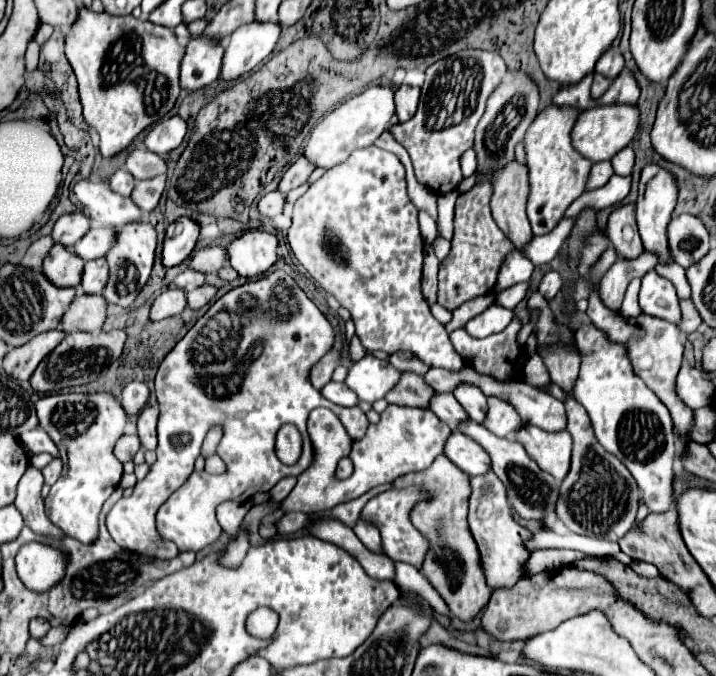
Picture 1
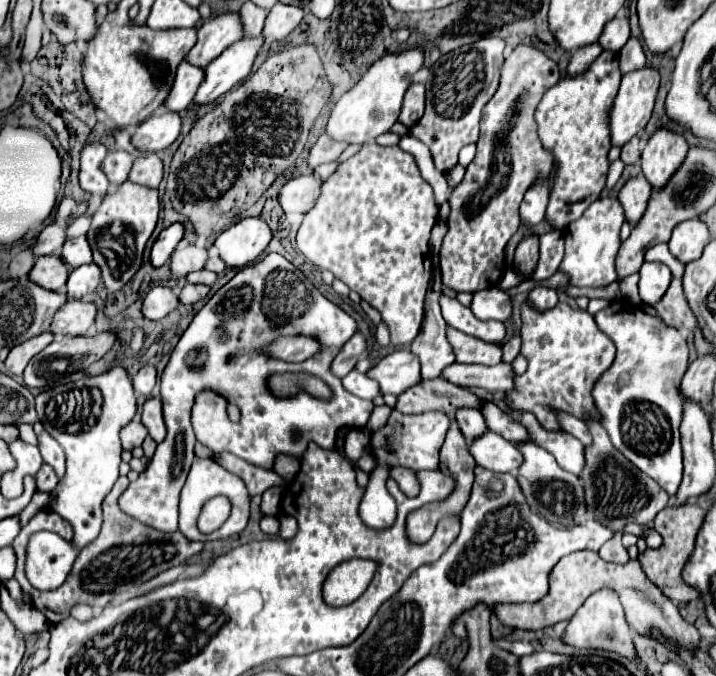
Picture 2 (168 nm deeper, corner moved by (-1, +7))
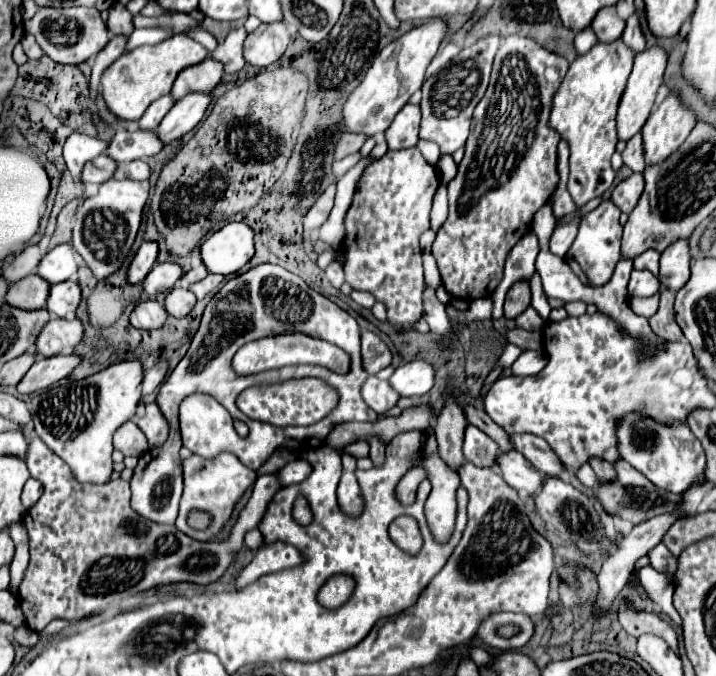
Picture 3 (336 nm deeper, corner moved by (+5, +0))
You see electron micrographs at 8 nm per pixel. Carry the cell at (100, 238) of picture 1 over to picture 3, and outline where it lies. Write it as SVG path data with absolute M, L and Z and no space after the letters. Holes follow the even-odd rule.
M59 244L47 252L41 260L37 274L43 276L49 284L59 284L65 280L75 280L79 270L79 258L71 244Z

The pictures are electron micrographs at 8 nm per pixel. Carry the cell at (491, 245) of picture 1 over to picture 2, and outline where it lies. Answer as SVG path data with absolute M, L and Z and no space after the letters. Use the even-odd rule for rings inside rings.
M517 45L511 55L505 59L501 69L501 83L491 97L491 101L483 107L481 117L481 135L477 141L477 155L467 165L467 173L463 181L451 189L449 205L451 213L447 219L449 231L441 245L441 277L443 283L455 289L457 293L467 291L475 293L481 289L495 287L505 269L505 247L509 239L519 229L519 205L527 189L531 189L539 179L547 179L553 167L553 153L541 147L541 139L537 135L535 109L543 97L543 93L553 87L561 79L557 63L553 63L545 53L537 51L529 45Z

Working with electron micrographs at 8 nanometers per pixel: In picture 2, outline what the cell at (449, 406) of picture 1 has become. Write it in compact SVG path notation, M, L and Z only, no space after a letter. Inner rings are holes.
M459 409L455 413L455 421L459 423L459 427L469 443L473 439L477 439L477 435L483 435L485 431L489 431L489 427L485 427L485 417L481 415L479 409Z

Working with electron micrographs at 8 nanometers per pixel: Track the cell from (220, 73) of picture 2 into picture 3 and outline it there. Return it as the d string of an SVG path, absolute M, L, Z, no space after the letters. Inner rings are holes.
M213 90L211 92L191 92L183 96L175 106L169 110L169 114L163 118L159 124L159 138L163 138L165 144L181 138L189 130L193 130L199 120L205 116L209 104L213 100Z

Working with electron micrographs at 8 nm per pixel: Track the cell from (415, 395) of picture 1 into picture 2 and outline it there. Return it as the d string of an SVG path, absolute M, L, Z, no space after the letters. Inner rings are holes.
M443 377L423 379L419 385L407 389L395 409L401 413L425 413L425 411L443 411L445 415L455 413L461 407L481 409L481 399L465 387L457 387Z

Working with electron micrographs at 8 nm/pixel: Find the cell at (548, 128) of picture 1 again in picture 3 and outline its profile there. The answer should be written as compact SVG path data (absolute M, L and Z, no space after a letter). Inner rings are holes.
M597 42L587 54L575 58L553 96L549 126L569 144L569 192L577 208L603 196L603 192L613 184L615 172L611 170L611 154L617 144L615 114L633 58L635 54L631 54L623 42Z

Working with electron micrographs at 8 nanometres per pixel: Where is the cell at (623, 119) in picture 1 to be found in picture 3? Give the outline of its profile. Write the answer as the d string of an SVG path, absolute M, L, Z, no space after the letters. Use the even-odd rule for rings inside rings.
M653 46L649 50L643 50L641 54L635 56L635 64L633 64L633 70L629 74L629 80L627 80L625 92L623 92L621 102L619 102L619 110L617 110L617 136L619 136L619 140L625 140L627 142L647 122L647 118L649 118L649 114L653 110L653 104L655 104L657 88L663 82L665 64L667 64L667 54L659 46Z

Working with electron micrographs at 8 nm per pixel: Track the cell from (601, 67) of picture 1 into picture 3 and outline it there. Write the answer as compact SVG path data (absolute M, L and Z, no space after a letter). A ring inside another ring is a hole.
M609 6L607 10L599 10L599 14L595 16L595 22L591 22L593 32L597 34L599 42L615 42L621 38L623 30L625 30L625 22L621 18L617 18L615 6Z

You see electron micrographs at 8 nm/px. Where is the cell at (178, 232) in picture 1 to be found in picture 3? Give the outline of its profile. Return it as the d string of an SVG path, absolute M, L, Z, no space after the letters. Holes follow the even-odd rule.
M143 242L141 244L141 248L135 254L135 258L131 262L131 268L129 268L129 282L131 284L143 282L143 278L151 272L151 266L155 264L157 254L159 254L157 242Z

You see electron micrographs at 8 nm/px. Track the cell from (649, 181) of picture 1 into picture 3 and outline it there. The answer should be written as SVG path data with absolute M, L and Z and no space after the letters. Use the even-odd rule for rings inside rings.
M669 94L641 130L645 164L655 166L667 160L675 150L679 150L693 126L695 114L687 110L675 94Z

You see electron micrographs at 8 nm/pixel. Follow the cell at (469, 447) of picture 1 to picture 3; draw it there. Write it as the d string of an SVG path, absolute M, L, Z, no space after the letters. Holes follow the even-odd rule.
M509 450L509 452L501 452L495 460L495 470L503 476L503 480L519 490L519 492L529 492L529 496L539 490L543 478L541 474L535 470L535 466L531 466L531 462L527 462L519 452Z

